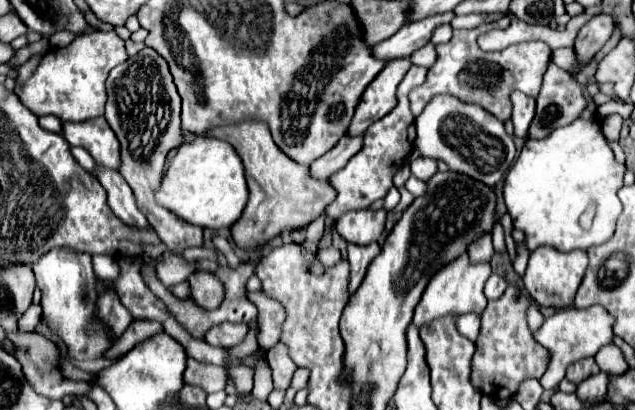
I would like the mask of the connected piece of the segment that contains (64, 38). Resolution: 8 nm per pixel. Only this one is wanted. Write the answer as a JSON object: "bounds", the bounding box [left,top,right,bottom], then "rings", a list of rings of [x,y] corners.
{"bounds":[49,30,81,48],"rings":[[[61,30],[61,32],[55,32],[55,34],[49,38],[49,42],[51,42],[51,46],[61,48],[61,46],[71,44],[77,36],[81,36],[81,34],[75,34],[75,32],[69,32],[69,30]]]}

